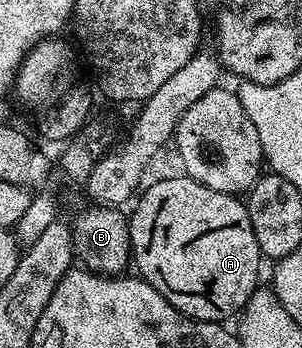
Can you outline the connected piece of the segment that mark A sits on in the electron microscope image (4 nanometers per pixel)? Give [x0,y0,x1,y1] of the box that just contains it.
[129,176,261,324]

